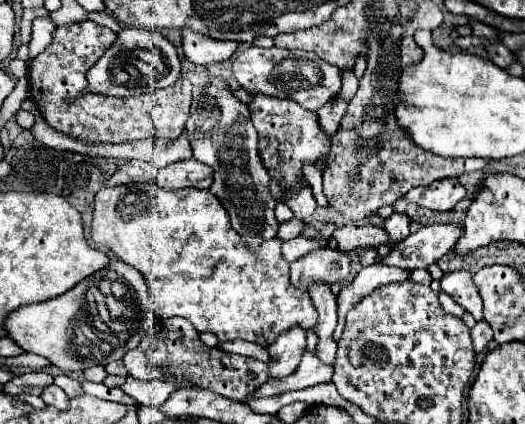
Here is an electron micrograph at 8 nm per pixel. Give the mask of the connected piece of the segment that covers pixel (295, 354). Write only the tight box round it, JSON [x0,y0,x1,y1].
[269,327,307,377]

